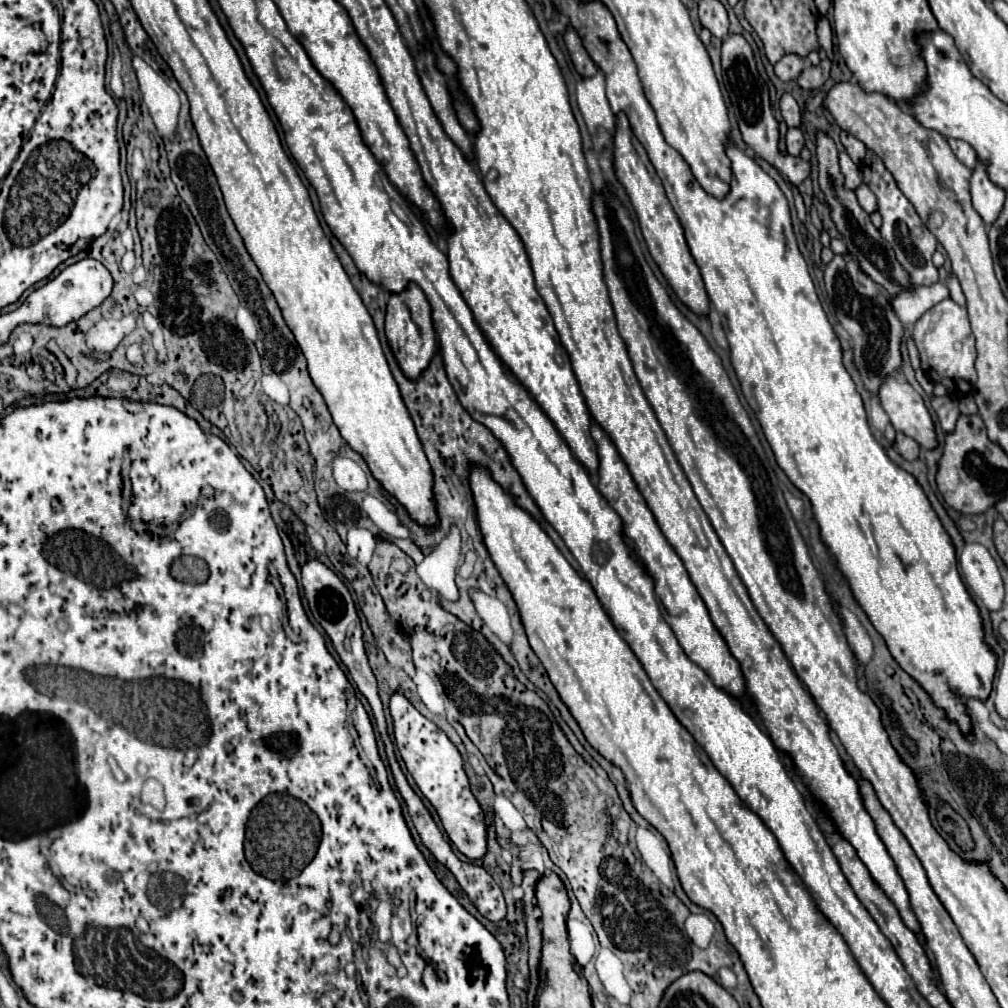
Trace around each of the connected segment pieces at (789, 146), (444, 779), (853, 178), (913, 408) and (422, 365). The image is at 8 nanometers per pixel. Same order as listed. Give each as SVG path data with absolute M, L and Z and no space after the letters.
M788 128L786 134L786 152L790 156L800 156L800 150L804 148L804 134L800 128Z
M392 694L390 698L390 714L394 722L394 738L400 750L400 756L418 784L420 792L430 800L434 810L440 816L440 822L452 840L452 844L470 860L478 860L486 852L486 824L482 808L470 792L468 776L462 768L462 758L456 746L448 740L448 736L424 718L402 694Z
M845 152L839 154L839 164L842 174L846 176L846 188L856 190L862 184L862 172L860 172L860 168L850 160L850 156Z
M886 376L878 398L896 430L914 438L922 448L936 446L934 422L924 406L924 400L904 378Z
M410 284L402 294L390 296L386 312L386 338L404 376L408 380L418 380L418 376L430 366L430 360L436 354L436 334L432 328L430 304L416 284Z

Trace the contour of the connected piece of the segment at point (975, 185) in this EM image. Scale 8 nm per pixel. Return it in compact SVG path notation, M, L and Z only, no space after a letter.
M978 162L978 166L972 172L970 178L970 192L976 212L982 216L984 224L990 226L998 218L998 212L1002 212L1002 204L1006 200L1006 192L990 182L984 164Z

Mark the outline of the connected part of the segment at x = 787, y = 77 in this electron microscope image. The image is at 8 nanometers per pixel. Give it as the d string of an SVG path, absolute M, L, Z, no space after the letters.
M794 54L784 56L778 64L774 64L774 72L778 78L782 78L782 82L790 82L790 80L798 78L802 68L804 68L802 56L794 56Z

